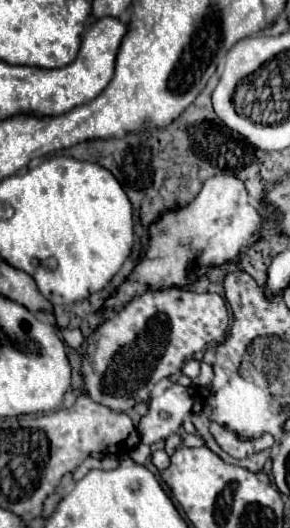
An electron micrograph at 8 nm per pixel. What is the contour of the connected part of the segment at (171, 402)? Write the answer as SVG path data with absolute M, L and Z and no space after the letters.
M172 384L162 396L152 398L146 416L142 416L138 424L142 442L150 446L178 432L184 416L192 412L194 395L192 387L186 388L180 384Z

